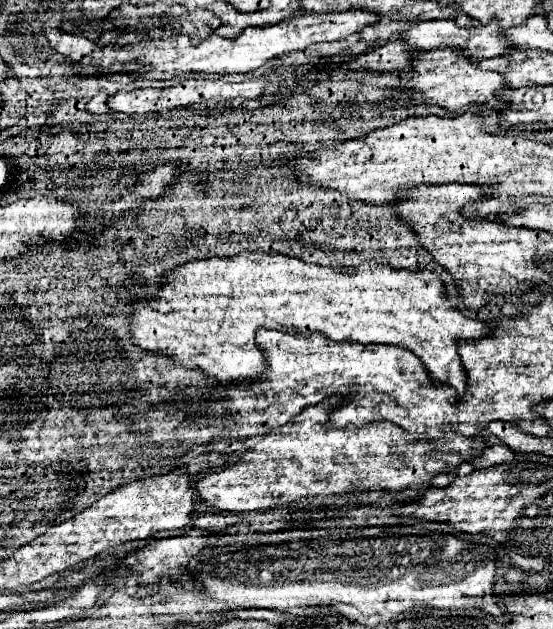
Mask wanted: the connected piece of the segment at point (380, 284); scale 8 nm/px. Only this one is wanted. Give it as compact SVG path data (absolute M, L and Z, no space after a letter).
M240 252L230 258L194 260L186 266L164 272L160 290L154 298L132 306L132 344L146 352L170 354L184 368L200 368L206 376L220 382L256 378L266 368L264 356L254 342L258 328L278 328L288 334L322 332L330 340L358 340L370 344L394 344L412 350L438 382L450 384L462 395L466 390L466 372L460 364L458 342L478 340L492 326L480 320L470 320L450 306L444 294L444 284L434 272L396 270L388 264L364 262L354 267L329 267L308 264L298 258L278 252Z

